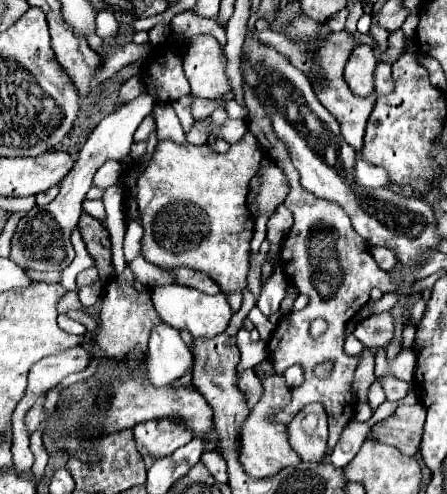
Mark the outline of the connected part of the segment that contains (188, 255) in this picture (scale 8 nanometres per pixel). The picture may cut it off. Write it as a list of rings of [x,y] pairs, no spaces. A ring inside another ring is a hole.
[[[253,132],[245,134],[245,138],[237,144],[237,146],[231,146],[225,154],[215,154],[209,146],[193,146],[193,144],[177,144],[173,140],[161,140],[155,148],[155,152],[151,154],[151,160],[147,164],[147,168],[143,170],[143,174],[139,176],[137,180],[137,204],[139,204],[139,210],[141,210],[141,226],[145,228],[145,236],[143,236],[143,258],[163,270],[175,270],[175,268],[191,268],[191,270],[199,270],[199,272],[205,272],[211,280],[215,280],[221,288],[221,292],[227,296],[231,292],[241,292],[245,286],[247,286],[247,270],[249,270],[249,242],[253,238],[253,214],[249,212],[247,208],[247,192],[249,192],[249,180],[257,174],[259,170],[259,162],[261,162],[261,148],[259,148],[259,142],[257,138],[253,136]]]

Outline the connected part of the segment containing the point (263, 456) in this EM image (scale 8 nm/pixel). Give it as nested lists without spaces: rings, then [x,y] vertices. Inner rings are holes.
[[[267,376],[267,378],[263,378],[263,388],[265,388],[263,398],[253,408],[249,418],[245,420],[245,426],[243,426],[243,432],[241,432],[239,458],[241,458],[241,464],[243,464],[245,472],[251,474],[253,478],[269,478],[269,476],[275,476],[277,472],[281,472],[283,468],[297,466],[301,462],[297,452],[289,444],[287,424],[279,424],[279,422],[273,420],[273,416],[277,412],[281,412],[283,406],[287,406],[289,398],[291,398],[291,390],[287,388],[285,378],[283,376]]]

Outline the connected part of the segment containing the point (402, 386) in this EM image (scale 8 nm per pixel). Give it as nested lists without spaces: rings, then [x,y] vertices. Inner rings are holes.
[[[387,374],[387,376],[379,376],[377,380],[381,382],[381,386],[383,386],[385,396],[387,396],[387,400],[389,400],[389,402],[403,400],[403,398],[405,398],[405,394],[407,394],[407,390],[409,390],[409,386],[411,386],[409,382],[399,380],[399,378],[391,376],[391,374]]]

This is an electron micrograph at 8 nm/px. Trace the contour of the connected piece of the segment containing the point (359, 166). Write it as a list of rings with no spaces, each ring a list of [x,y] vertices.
[[[357,156],[357,162],[355,162],[355,178],[361,186],[367,186],[367,188],[385,188],[391,184],[385,168],[373,166],[365,162],[361,156]]]

